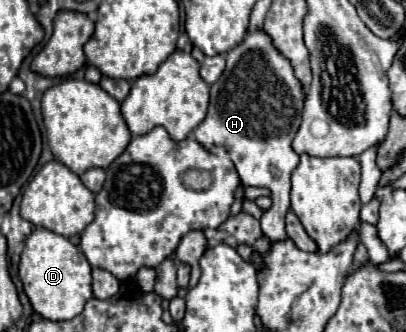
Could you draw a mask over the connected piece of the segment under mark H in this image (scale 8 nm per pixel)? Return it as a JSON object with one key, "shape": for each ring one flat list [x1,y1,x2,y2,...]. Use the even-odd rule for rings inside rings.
{"shape":[[256,29,246,35,246,39,236,45,228,55,226,55,226,71,222,77,210,85,210,109,206,119,196,127,194,137,208,147,210,151,230,151,238,153,242,157,236,157,236,169,240,173,242,185,250,187,268,187,272,191,272,207,264,213,260,219,262,231,266,237,272,241,282,241,286,239,286,213,290,209,290,175,298,165,298,155,292,149,292,139,298,133,300,119,302,119,302,107,304,107,304,93,302,93,302,83,294,75,292,63,274,47,270,35,266,31]]}

